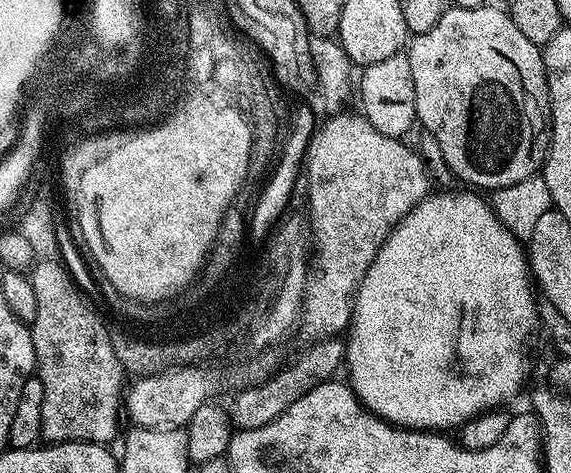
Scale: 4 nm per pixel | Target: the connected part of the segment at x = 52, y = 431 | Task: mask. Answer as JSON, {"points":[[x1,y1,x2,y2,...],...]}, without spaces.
{"points":[[37,261,30,271,30,277,34,284,34,296,38,303,38,316,30,324,32,331,32,343,36,353,35,373,42,380,44,395,42,396,42,428,40,429,41,439,45,443,55,444,57,442,98,442,101,444,111,443,111,438,120,430,120,414,122,418,122,403,126,398,126,375,118,356,114,356,112,347,112,334,104,327,104,322,100,319,100,314,88,303,88,298,76,287,74,279,68,275,68,270,60,262]]}

